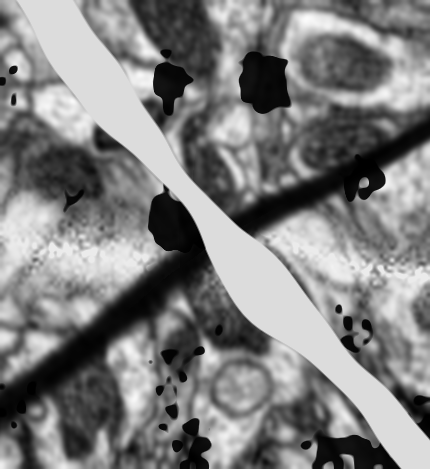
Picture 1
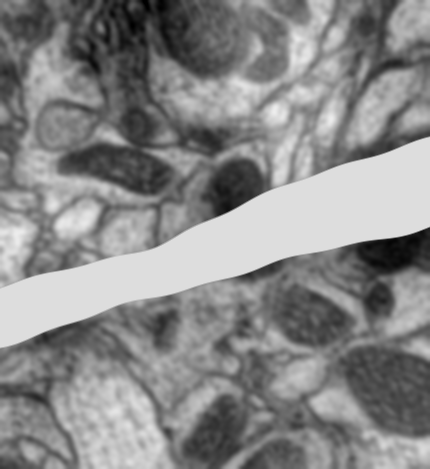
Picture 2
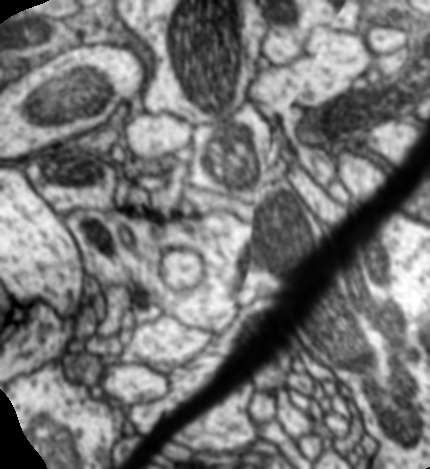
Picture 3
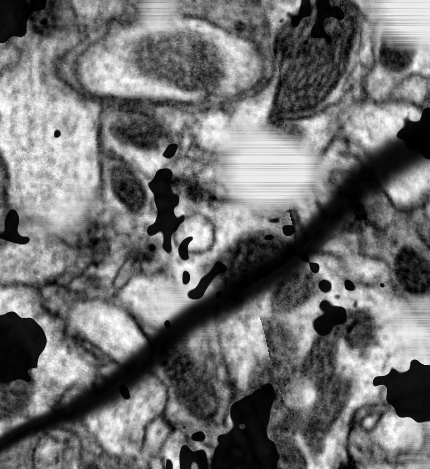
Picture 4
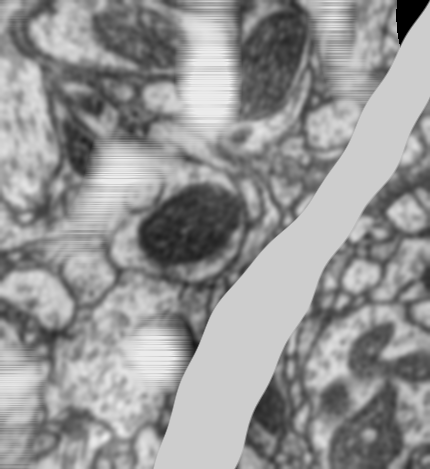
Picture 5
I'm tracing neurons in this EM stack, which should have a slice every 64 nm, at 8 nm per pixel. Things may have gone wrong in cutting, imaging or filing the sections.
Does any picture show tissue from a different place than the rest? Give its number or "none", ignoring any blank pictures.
none

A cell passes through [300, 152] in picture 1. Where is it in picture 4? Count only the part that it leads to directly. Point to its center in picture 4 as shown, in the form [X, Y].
[135, 138]

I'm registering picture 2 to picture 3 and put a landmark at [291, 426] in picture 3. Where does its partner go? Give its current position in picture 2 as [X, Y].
[73, 17]

